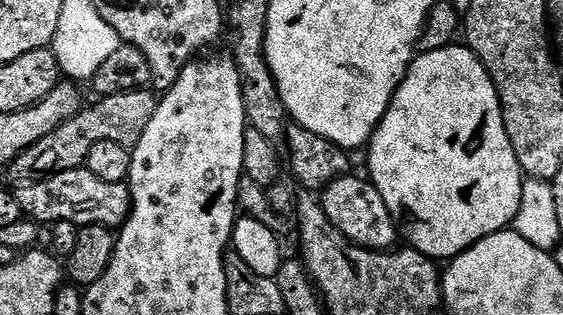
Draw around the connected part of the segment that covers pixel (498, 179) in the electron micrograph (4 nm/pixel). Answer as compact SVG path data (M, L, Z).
M450 45L434 51L421 51L409 64L409 72L399 85L397 92L389 103L383 121L373 130L373 138L367 144L369 151L368 178L379 189L391 217L397 222L398 232L406 239L408 246L414 251L429 256L434 261L452 261L461 252L474 247L481 239L493 235L497 231L506 230L512 224L513 218L519 213L519 201L523 193L523 176L517 160L515 149L511 145L511 137L507 137L507 125L503 125L503 113L499 105L499 97L487 69L479 61L479 57L470 47Z

